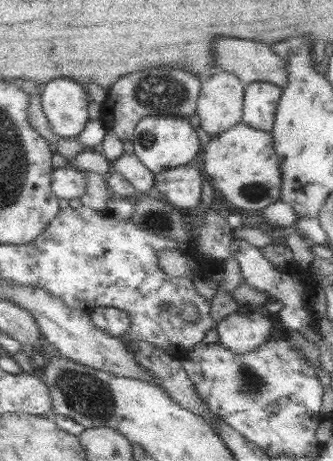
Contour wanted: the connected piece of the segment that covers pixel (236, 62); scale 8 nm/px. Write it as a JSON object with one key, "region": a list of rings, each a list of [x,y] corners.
{"region":[[[224,38],[218,44],[219,68],[237,74],[245,83],[268,81],[281,87],[290,84],[290,67],[272,46],[256,40]]]}

